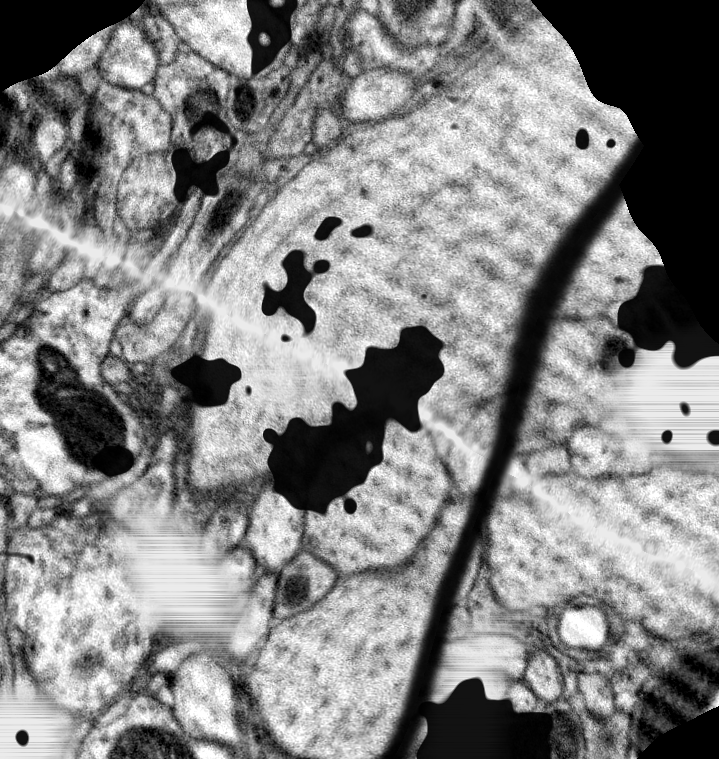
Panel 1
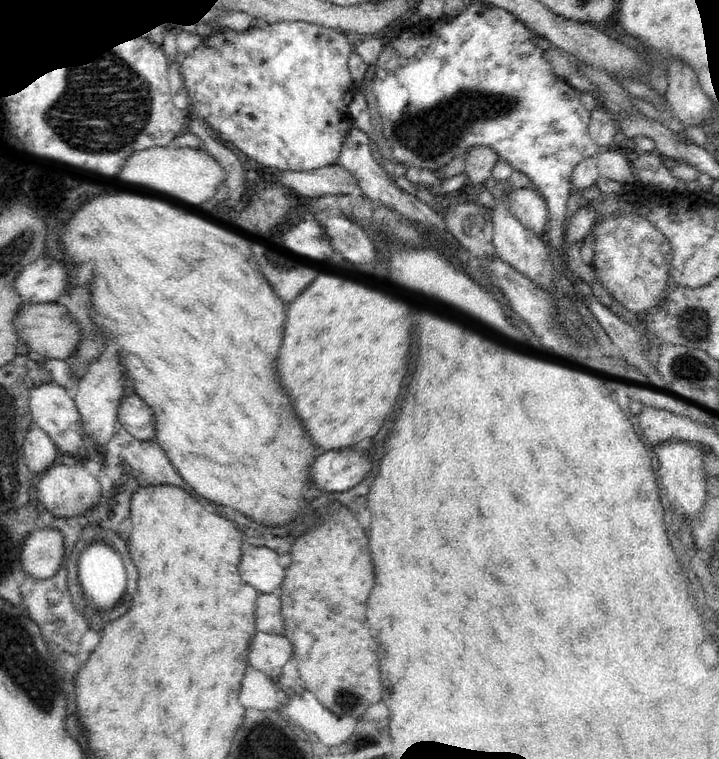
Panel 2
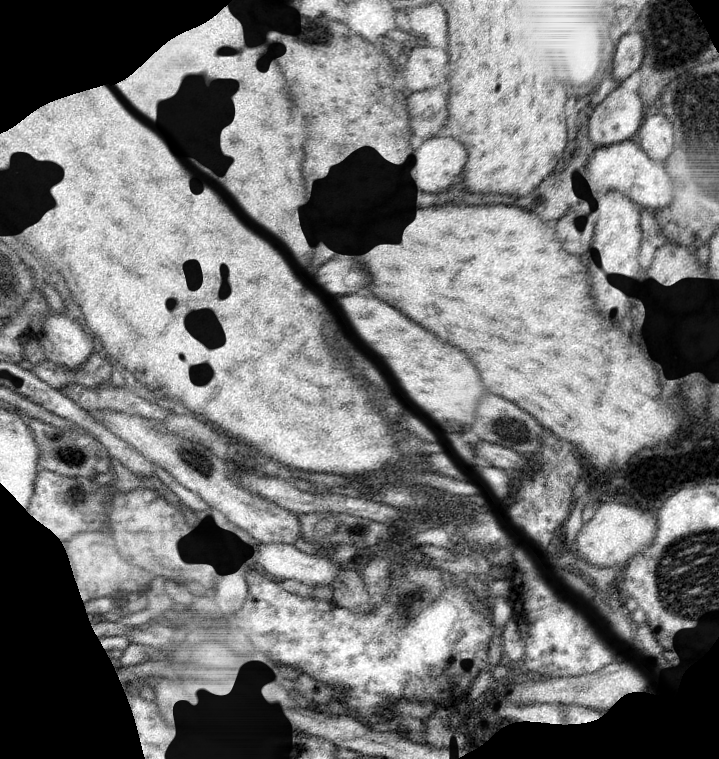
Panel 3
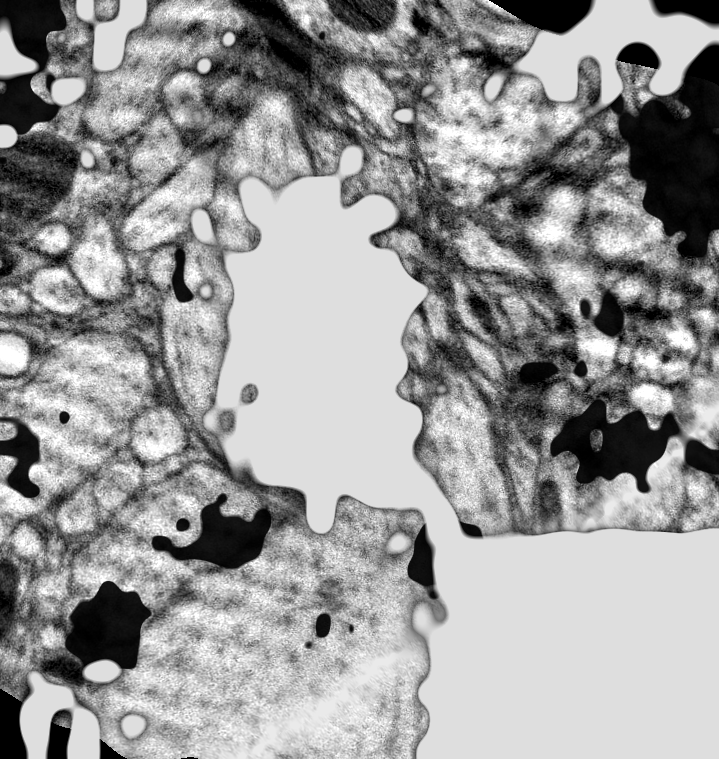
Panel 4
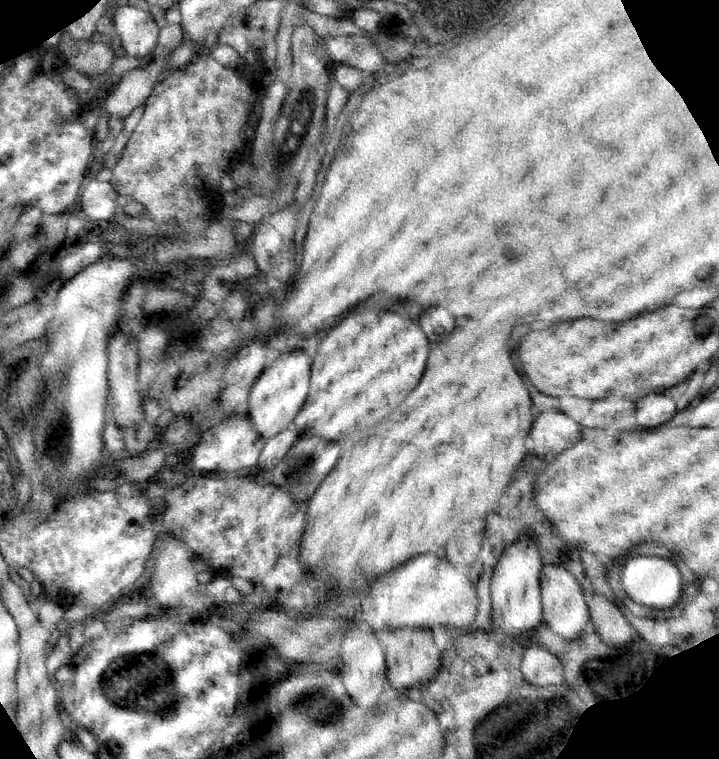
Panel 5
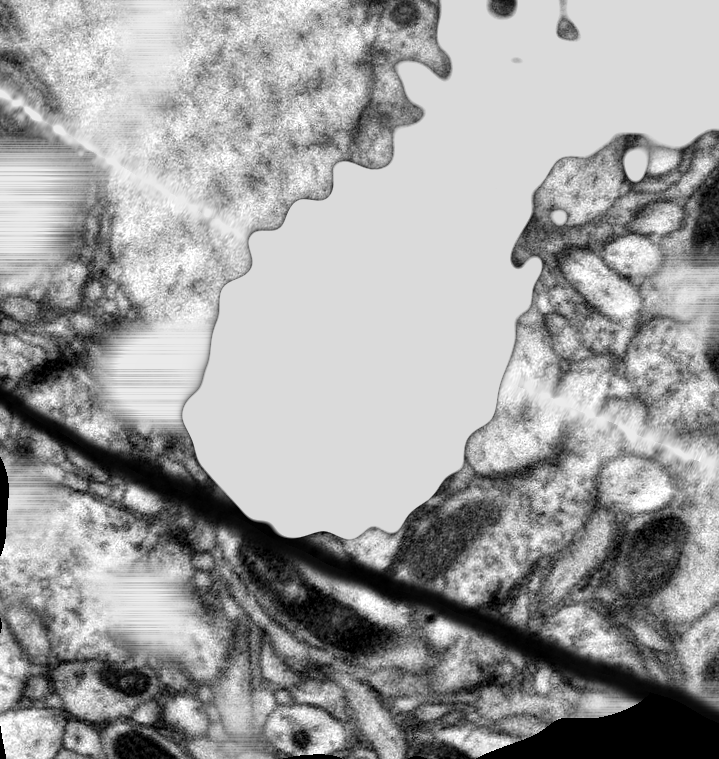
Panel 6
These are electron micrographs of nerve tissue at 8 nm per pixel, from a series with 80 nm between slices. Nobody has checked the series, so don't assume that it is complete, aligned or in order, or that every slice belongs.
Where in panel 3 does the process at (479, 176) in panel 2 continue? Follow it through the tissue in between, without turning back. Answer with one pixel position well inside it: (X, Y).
(349, 592)

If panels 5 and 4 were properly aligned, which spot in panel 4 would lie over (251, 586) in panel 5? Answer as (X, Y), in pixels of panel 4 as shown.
(325, 114)

